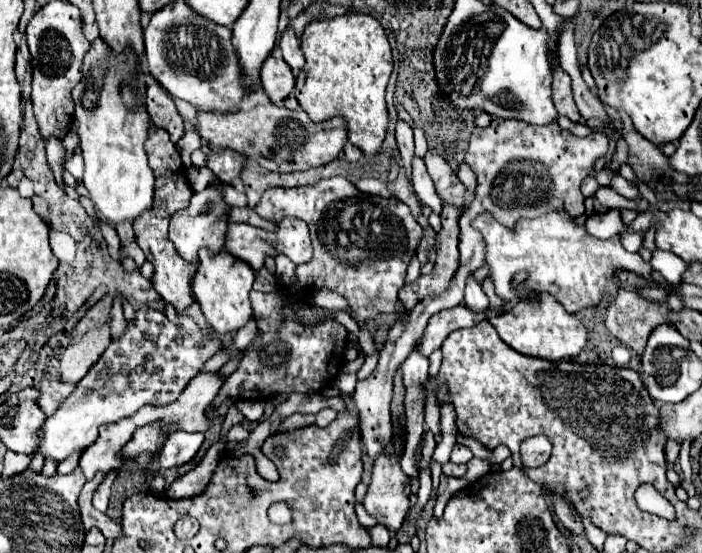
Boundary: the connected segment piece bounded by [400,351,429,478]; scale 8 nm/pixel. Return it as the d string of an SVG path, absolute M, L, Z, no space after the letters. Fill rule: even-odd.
M413 351L407 361L401 365L403 369L403 384L405 387L405 417L407 417L407 435L405 453L400 460L401 468L408 477L418 478L419 472L414 458L417 453L419 439L423 435L423 403L425 403L425 383L429 359L421 353Z

